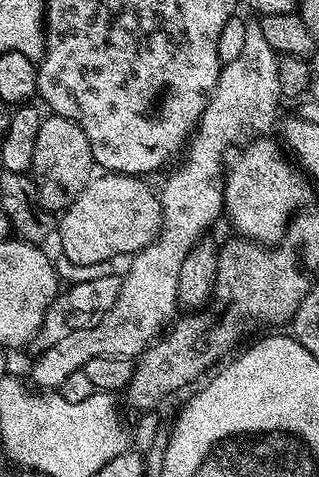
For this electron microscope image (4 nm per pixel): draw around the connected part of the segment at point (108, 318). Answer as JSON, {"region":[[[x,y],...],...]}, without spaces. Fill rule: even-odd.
{"region":[[[253,21],[247,23],[247,28],[245,29],[245,42],[243,48],[241,48],[241,53],[234,59],[234,61],[229,61],[228,63],[222,64],[219,69],[219,80],[217,85],[213,89],[210,101],[205,105],[205,113],[199,119],[199,126],[194,132],[193,138],[190,140],[189,148],[186,150],[185,156],[187,155],[187,160],[184,161],[183,165],[167,180],[163,183],[163,191],[158,192],[159,204],[163,210],[163,224],[159,230],[159,238],[155,242],[151,243],[145,249],[135,252],[133,258],[130,260],[131,268],[127,271],[127,276],[124,274],[122,276],[119,292],[117,293],[117,301],[113,301],[113,309],[109,309],[109,313],[105,313],[105,317],[101,317],[101,321],[97,321],[97,325],[93,325],[89,329],[77,329],[77,333],[69,333],[69,337],[61,337],[61,341],[57,341],[57,345],[52,347],[44,346],[42,348],[43,352],[39,355],[39,360],[31,367],[31,379],[36,383],[36,388],[39,389],[57,389],[61,385],[61,381],[65,381],[65,377],[69,377],[69,373],[77,373],[82,371],[83,367],[89,362],[93,361],[93,357],[125,357],[129,360],[134,360],[136,357],[143,354],[160,335],[163,334],[165,328],[176,318],[177,308],[179,307],[179,294],[177,293],[177,281],[179,280],[179,274],[181,273],[181,265],[185,261],[185,257],[189,257],[189,249],[193,249],[193,245],[198,243],[200,239],[204,238],[208,234],[207,231],[215,223],[215,218],[222,216],[224,214],[223,210],[223,185],[225,182],[225,163],[223,167],[223,154],[230,149],[234,143],[240,141],[243,135],[250,136],[252,133],[250,131],[255,131],[258,127],[263,127],[271,118],[275,115],[275,110],[279,107],[279,99],[284,98],[283,90],[281,89],[281,77],[279,76],[279,60],[280,56],[276,54],[272,45],[269,45],[268,41],[265,41],[265,36],[262,33],[262,29],[258,22],[253,23]]]}

